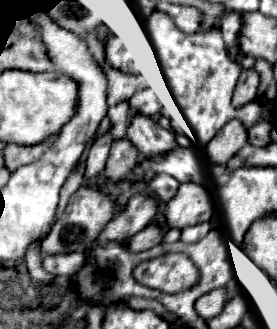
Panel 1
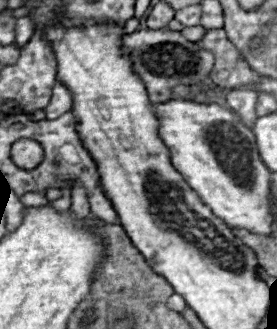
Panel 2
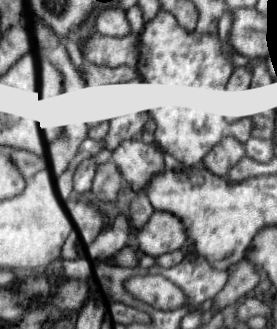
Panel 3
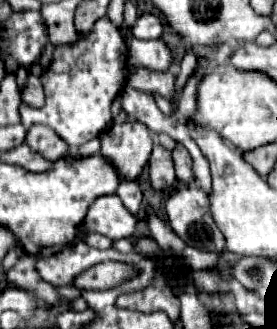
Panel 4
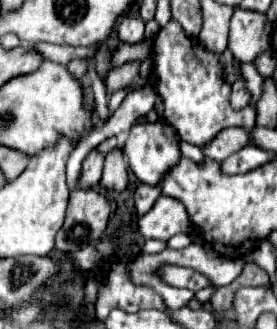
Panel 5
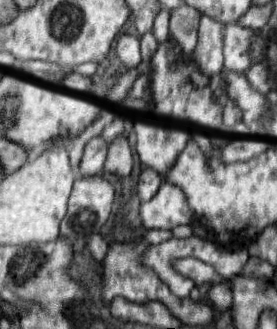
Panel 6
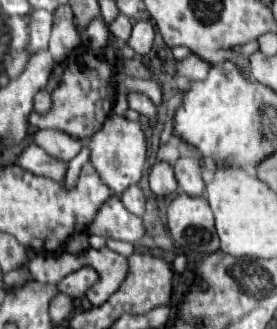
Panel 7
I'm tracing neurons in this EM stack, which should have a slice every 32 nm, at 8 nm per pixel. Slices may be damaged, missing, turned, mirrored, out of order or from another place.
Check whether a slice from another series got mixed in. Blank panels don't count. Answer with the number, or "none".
2

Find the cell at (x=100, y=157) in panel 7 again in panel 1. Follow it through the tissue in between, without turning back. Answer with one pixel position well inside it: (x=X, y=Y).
(x=151, y=138)

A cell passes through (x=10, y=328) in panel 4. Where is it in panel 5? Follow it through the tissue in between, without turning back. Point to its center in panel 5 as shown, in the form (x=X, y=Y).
(x=267, y=327)

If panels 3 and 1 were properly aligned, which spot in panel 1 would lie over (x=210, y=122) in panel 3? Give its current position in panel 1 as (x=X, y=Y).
(x=217, y=106)

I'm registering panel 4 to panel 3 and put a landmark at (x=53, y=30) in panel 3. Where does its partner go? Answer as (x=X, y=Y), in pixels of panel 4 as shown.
(x=207, y=37)

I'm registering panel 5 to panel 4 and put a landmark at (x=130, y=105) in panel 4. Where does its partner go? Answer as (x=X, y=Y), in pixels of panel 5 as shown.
(x=146, y=105)

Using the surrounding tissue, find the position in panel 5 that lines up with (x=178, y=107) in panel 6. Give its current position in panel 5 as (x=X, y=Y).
(x=184, y=84)

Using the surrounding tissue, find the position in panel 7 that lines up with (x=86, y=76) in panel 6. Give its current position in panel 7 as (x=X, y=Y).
(x=186, y=60)

